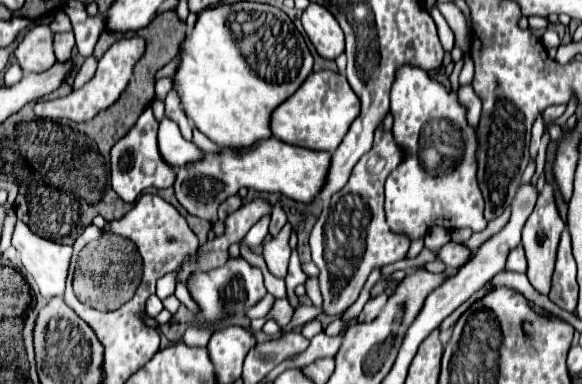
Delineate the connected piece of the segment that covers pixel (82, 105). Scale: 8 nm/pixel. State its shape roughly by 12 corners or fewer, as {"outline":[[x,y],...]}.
{"outline":[[123,38],[97,74],[65,98],[35,102],[35,116],[91,120],[119,98],[143,54]]}

